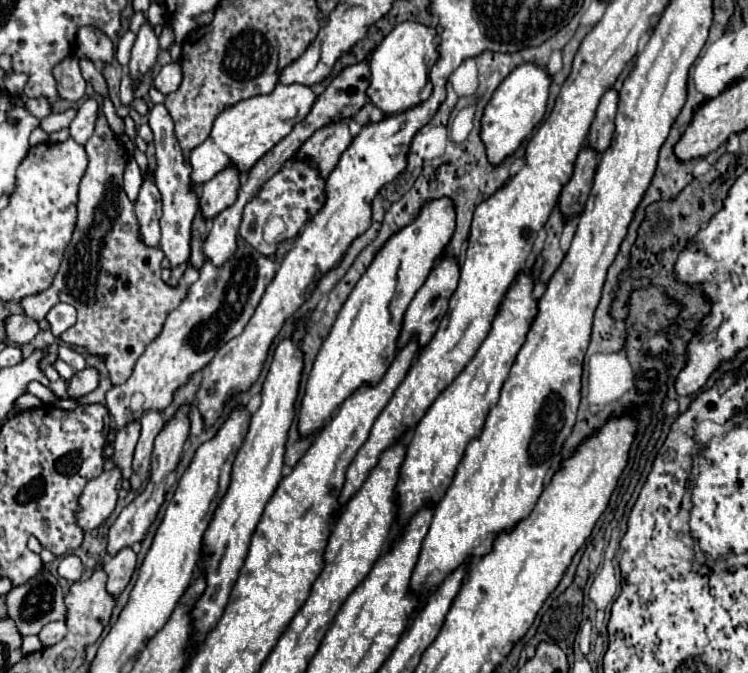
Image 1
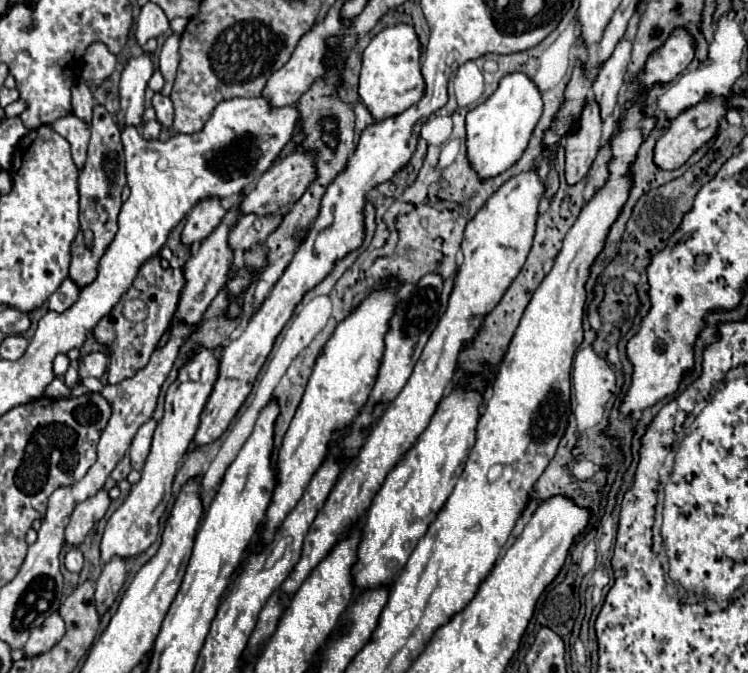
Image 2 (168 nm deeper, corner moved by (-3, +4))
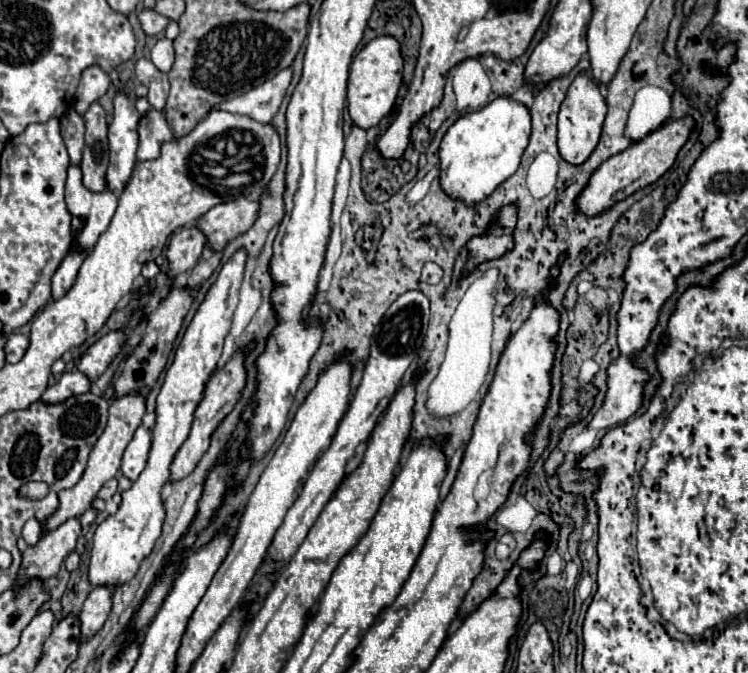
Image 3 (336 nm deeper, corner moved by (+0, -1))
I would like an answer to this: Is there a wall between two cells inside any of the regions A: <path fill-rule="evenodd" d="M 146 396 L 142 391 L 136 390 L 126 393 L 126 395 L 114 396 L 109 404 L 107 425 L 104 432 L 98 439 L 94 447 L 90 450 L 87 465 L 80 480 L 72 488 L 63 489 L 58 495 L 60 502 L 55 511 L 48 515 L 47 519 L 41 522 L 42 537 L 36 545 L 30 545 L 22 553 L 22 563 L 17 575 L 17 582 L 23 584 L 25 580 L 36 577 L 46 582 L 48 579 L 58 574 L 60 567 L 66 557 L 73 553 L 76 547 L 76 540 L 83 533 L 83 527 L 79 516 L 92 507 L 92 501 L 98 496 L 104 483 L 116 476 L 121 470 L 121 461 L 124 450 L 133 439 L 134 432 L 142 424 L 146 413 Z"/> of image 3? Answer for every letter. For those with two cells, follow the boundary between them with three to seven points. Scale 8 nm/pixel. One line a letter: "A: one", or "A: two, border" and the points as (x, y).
A: two, border (78, 517), (71, 516), (54, 530), (42, 536)

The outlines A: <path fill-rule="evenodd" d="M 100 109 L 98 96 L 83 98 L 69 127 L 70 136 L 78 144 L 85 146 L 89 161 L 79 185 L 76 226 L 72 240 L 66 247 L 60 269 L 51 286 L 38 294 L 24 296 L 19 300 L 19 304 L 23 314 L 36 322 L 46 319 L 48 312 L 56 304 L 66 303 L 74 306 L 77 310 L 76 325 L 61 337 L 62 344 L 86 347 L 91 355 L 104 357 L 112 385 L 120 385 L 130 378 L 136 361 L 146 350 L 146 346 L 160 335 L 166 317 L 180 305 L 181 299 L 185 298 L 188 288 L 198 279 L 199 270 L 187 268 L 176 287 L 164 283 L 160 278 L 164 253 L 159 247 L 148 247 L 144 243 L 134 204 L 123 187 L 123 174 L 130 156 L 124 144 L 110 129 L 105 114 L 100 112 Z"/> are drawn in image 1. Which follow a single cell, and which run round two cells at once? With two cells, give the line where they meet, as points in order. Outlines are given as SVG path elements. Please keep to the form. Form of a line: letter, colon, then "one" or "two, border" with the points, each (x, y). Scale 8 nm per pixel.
A: two, border (100, 112), (96, 118), (94, 129), (85, 145)

